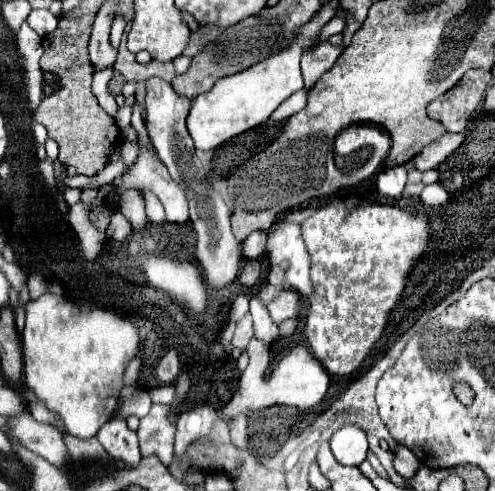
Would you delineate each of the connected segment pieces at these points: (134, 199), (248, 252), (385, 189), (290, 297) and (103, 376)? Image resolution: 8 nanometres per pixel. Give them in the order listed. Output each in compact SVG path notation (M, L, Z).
M124 190L120 194L120 212L128 218L136 232L142 232L148 224L144 214L144 200L138 190Z
M254 232L244 242L244 256L246 258L260 258L266 250L266 232Z
M406 164L402 166L392 166L392 168L386 168L378 174L376 178L376 184L378 184L378 192L382 196L388 196L388 198L398 198L404 190L404 184L406 184L406 178L408 178L408 168Z
M282 290L272 302L270 306L266 306L270 312L270 318L274 320L274 324L280 324L288 318L296 318L298 308L300 308L300 298L294 290Z
M46 292L26 304L22 352L24 384L58 416L66 434L92 438L120 404L124 370L140 352L140 336L130 320L114 312L98 306L78 306Z

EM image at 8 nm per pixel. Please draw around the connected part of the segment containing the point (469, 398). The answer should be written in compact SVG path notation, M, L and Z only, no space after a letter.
M456 382L453 387L454 394L465 406L470 406L474 400L474 392L464 382Z

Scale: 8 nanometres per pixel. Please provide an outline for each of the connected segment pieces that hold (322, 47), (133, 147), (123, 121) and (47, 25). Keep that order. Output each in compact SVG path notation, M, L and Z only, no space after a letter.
M322 42L314 48L314 52L308 52L306 58L302 58L302 74L304 74L304 88L312 88L312 84L324 74L328 72L336 58L342 54L344 50L344 42L340 46L332 46L330 42Z
M125 142L122 145L122 159L126 164L133 164L138 156L138 145L134 142Z
M124 105L118 108L114 118L118 126L122 129L130 125L131 116L132 116L132 106Z
M32 10L28 16L28 24L40 34L46 36L50 32L56 30L58 24L58 16L54 16L50 10Z

